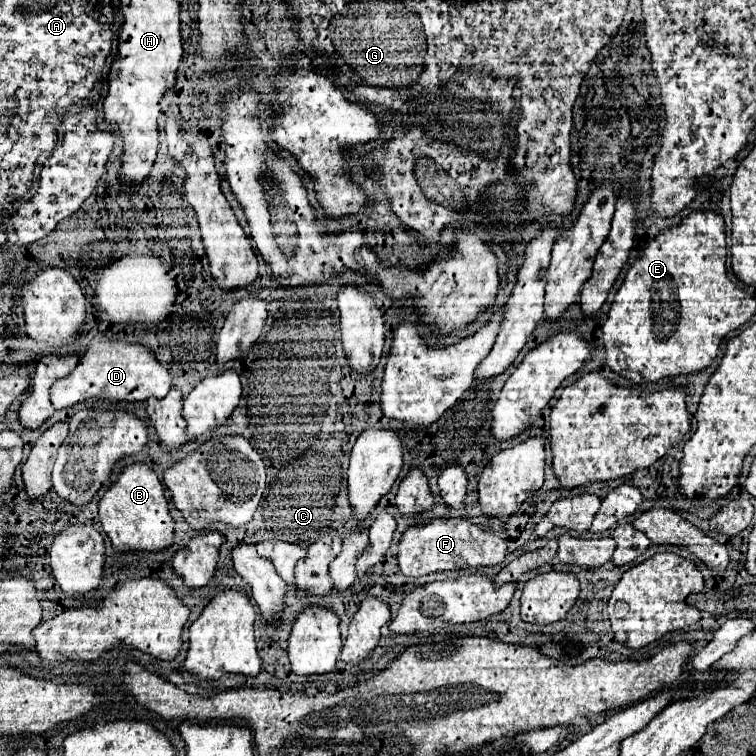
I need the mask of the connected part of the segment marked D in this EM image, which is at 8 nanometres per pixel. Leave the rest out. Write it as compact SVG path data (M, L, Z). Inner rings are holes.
M103 331L93 337L87 351L75 369L53 383L51 403L55 409L67 409L85 399L111 401L145 401L149 397L165 397L171 389L171 373L155 357L147 345L127 343L113 331Z

